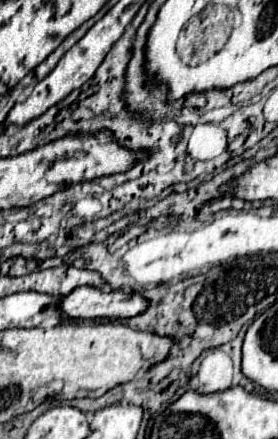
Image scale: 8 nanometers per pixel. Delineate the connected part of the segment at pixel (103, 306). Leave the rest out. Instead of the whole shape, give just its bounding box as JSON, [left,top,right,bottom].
[63,287,149,319]

